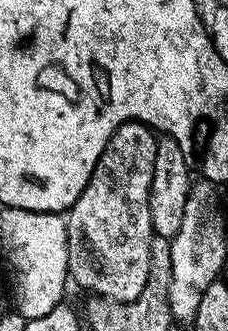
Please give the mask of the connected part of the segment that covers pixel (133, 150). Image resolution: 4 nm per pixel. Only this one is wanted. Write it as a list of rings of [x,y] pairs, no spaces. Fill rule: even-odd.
[[[125,122],[112,132],[84,192],[76,199],[65,215],[68,232],[69,277],[78,286],[90,290],[91,295],[109,298],[112,302],[127,303],[136,300],[148,284],[150,267],[150,241],[156,237],[152,228],[150,189],[152,168],[156,164],[158,138],[155,131],[142,122]]]

